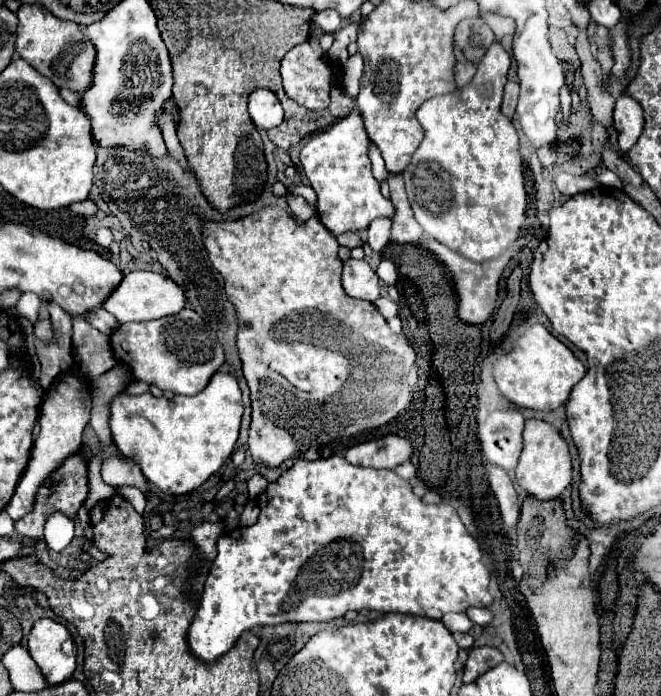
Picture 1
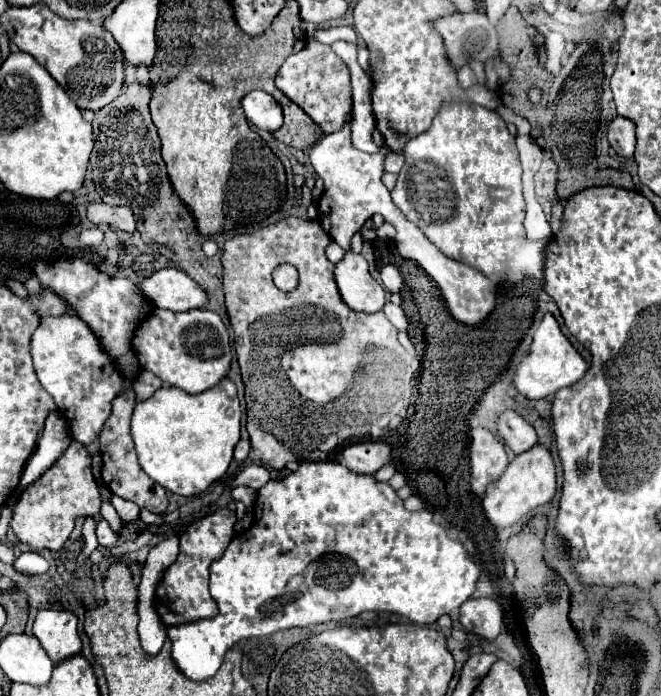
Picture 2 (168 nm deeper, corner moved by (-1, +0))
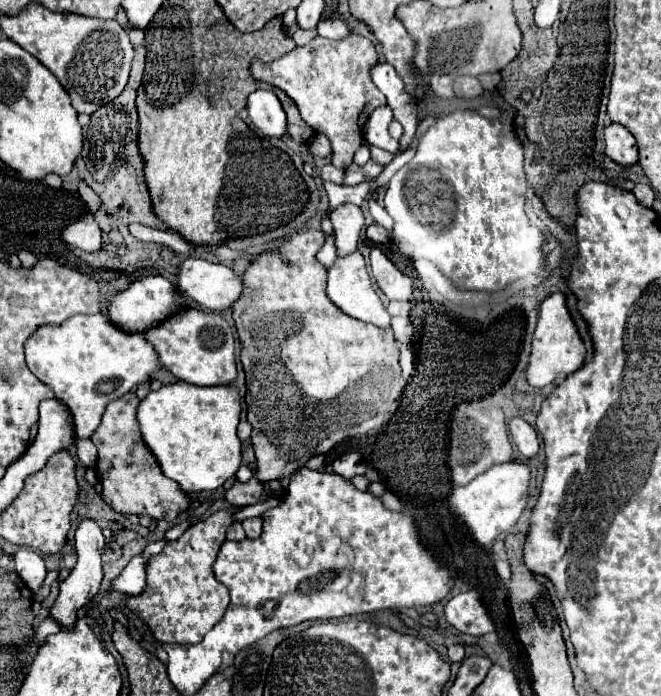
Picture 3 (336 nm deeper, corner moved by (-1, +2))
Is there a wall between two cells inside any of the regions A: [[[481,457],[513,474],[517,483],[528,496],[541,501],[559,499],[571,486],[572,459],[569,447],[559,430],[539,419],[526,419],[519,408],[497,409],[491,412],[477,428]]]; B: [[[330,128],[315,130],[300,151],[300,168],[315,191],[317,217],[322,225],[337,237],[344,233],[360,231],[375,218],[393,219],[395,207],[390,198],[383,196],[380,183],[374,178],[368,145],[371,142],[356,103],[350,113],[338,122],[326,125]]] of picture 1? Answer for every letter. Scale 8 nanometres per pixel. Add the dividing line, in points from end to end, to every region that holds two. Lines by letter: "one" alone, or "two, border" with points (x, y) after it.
A: two, border (526, 419), (522, 431), (522, 449), (513, 474)
B: one

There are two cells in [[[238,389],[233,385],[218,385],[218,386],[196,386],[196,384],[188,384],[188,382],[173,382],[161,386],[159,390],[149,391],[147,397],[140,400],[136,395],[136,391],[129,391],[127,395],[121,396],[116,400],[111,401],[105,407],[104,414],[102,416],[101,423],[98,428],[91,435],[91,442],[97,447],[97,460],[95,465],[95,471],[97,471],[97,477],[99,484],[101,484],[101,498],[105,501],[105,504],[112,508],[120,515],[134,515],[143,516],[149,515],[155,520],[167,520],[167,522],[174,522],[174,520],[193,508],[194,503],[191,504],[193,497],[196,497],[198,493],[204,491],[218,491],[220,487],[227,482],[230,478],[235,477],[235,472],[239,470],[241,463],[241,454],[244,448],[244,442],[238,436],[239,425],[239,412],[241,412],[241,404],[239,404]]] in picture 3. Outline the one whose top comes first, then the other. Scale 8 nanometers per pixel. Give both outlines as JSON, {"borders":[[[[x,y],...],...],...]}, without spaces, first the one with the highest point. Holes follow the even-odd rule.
{"borders":[[[[173,382],[161,386],[159,390],[149,391],[147,397],[140,400],[139,407],[137,408],[137,420],[140,426],[141,435],[147,446],[151,449],[151,453],[154,454],[156,460],[161,467],[161,471],[165,476],[175,480],[182,487],[183,491],[188,495],[196,497],[198,493],[204,491],[218,491],[220,487],[227,482],[230,478],[235,477],[235,472],[239,470],[241,463],[241,454],[244,448],[244,442],[238,436],[239,425],[239,412],[241,412],[241,404],[239,404],[238,389],[233,385],[218,385],[218,386],[196,386],[196,384],[188,384],[188,382]]],[[[136,391],[111,401],[105,407],[101,423],[91,435],[91,442],[97,447],[95,471],[101,484],[101,498],[105,504],[120,515],[149,515],[155,520],[174,520],[193,508],[193,496],[183,491],[175,480],[165,476],[151,449],[141,435],[137,420],[140,399]]]]}

